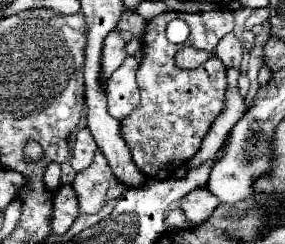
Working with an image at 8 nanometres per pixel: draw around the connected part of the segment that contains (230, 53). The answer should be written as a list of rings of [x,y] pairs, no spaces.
[[[230,32],[226,34],[220,44],[216,46],[216,54],[218,58],[228,66],[228,68],[236,68],[240,66],[240,60],[242,60],[242,44],[240,40]]]

